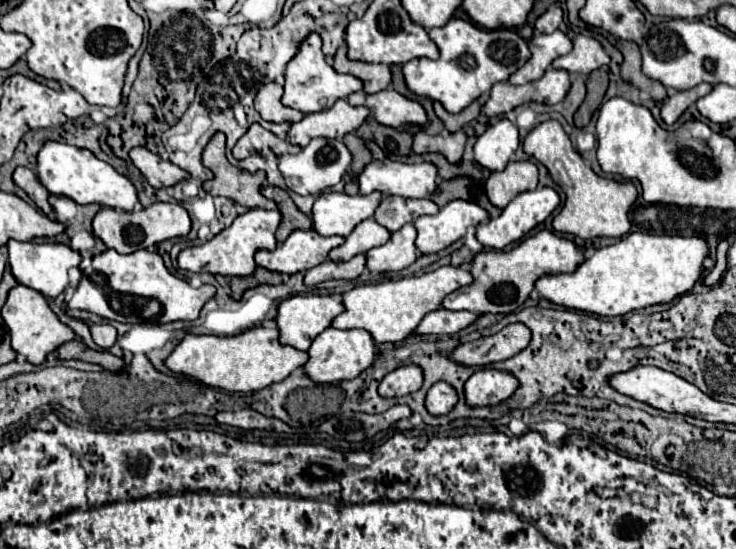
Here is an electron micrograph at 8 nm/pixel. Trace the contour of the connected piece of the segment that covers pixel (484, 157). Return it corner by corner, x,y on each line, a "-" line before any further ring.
504,118
498,124
490,126
482,136
478,136
474,144
474,158
480,166
492,172
504,170
518,144
518,128
508,118

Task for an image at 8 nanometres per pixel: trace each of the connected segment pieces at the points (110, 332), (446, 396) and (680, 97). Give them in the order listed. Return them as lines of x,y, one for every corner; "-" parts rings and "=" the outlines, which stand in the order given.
96,324
92,326
92,338
100,348
108,350
116,344
116,328
112,324
=
436,382
428,390
424,406
432,416
442,416
442,414
448,414
454,408
456,400
458,398
456,398
456,392
452,390
452,386
448,386
446,382
=
698,84
696,88
692,90
684,90
684,92
678,92
670,98
664,100
664,106
662,106
662,120
666,124
674,124
686,110
690,104
694,104
698,98
706,96
712,92
712,84

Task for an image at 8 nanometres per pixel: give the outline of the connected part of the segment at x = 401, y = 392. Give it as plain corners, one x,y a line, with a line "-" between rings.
402,366
386,374
378,386
378,394
382,398
398,398
416,392
422,386
422,374
418,366

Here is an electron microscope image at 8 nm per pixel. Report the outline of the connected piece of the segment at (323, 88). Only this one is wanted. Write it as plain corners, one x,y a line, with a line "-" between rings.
310,34
298,54
288,62
286,66
286,84
284,84
284,96
282,96
282,104
294,110
300,110
304,114
312,114
312,112
322,112
328,110
336,100
340,98
348,98
354,92
362,90
362,82
350,74
338,74
332,66
326,64
324,54
320,50
322,40
318,34

